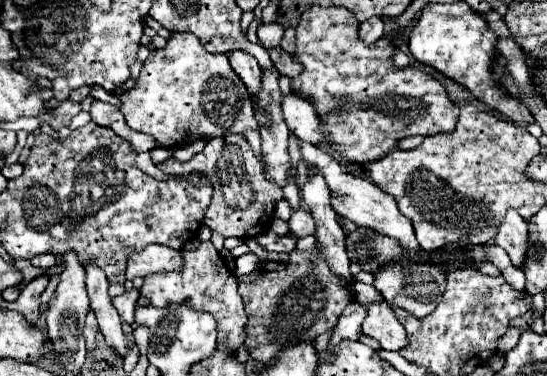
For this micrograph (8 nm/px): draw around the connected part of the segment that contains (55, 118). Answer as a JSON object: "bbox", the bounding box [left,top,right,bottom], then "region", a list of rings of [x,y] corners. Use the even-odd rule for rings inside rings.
{"bbox":[39,99,81,131],"region":[[[67,99],[67,101],[61,101],[55,109],[45,111],[45,113],[43,113],[43,115],[39,115],[39,117],[41,117],[41,123],[47,123],[51,129],[59,131],[61,127],[69,125],[71,117],[73,117],[73,115],[77,115],[79,111],[81,111],[79,103],[73,103],[71,99]]]}

